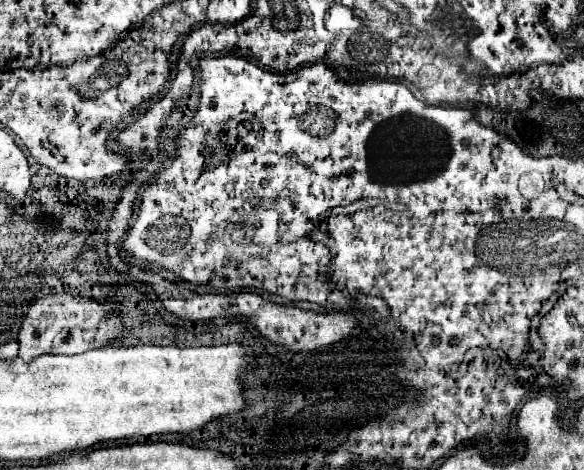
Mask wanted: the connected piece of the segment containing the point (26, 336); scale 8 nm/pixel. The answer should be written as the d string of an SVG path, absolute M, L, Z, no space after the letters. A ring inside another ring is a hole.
M68 293L48 295L38 299L34 305L30 305L30 311L22 323L18 335L20 345L18 355L24 361L32 361L42 353L76 355L94 347L102 347L108 341L114 341L116 337L120 337L122 323L120 323L120 315L112 307L114 305L110 301L98 303L84 297L72 297Z

